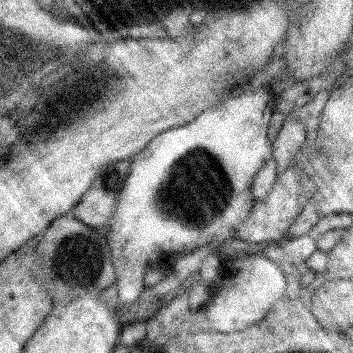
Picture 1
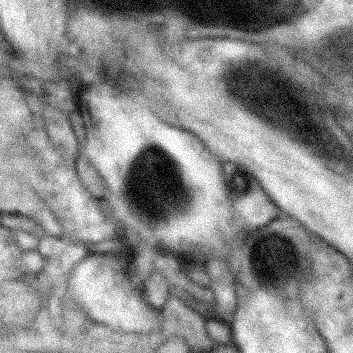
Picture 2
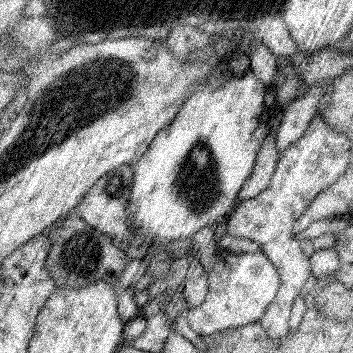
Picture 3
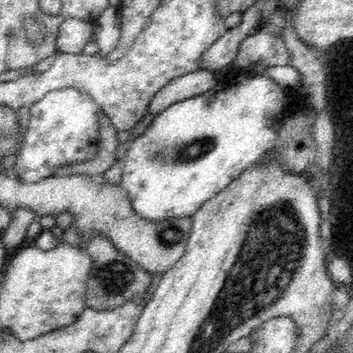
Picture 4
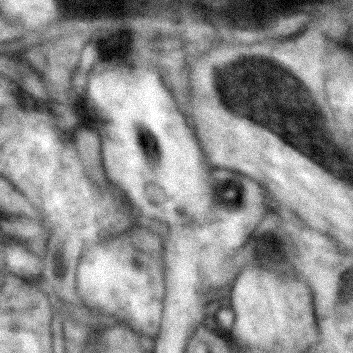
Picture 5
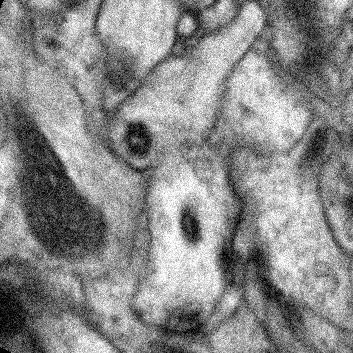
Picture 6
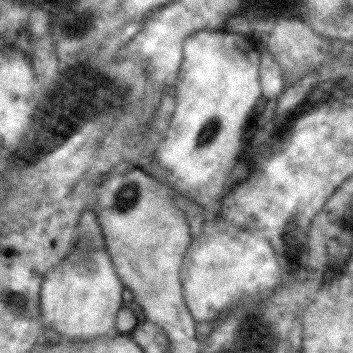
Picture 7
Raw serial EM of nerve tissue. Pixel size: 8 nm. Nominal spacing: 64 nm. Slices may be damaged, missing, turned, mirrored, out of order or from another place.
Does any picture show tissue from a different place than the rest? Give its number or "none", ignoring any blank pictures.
none

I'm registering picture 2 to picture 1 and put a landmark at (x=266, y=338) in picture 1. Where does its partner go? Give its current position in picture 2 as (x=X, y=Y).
(x=86, y=338)

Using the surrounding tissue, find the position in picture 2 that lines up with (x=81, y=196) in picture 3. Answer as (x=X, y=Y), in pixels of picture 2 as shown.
(x=271, y=196)

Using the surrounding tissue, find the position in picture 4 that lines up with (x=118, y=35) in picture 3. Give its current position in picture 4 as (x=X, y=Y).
(x=324, y=217)

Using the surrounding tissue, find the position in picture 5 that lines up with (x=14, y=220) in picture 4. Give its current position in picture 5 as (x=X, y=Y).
(x=201, y=343)

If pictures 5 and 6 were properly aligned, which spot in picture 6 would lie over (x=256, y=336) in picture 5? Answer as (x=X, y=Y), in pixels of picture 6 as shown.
(x=164, y=0)

